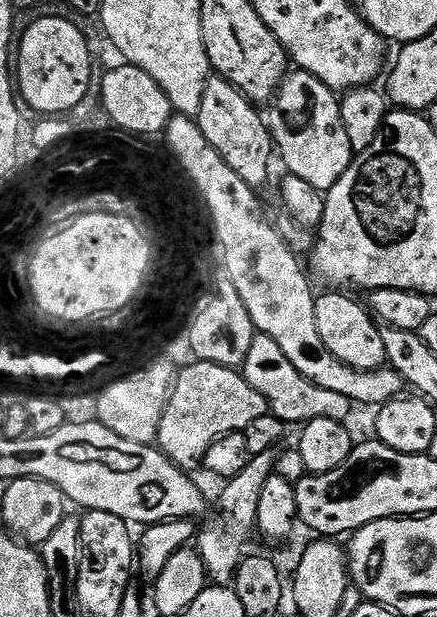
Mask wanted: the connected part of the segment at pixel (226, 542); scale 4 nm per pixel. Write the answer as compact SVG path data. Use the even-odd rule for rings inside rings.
M265 450L265 454L252 456L251 461L233 479L222 485L223 493L219 496L219 517L212 524L207 524L197 536L197 551L208 577L216 585L227 586L234 581L235 572L238 570L241 557L245 550L251 532L257 528L257 506L261 503L261 489L271 476L276 475L279 462L279 452Z

